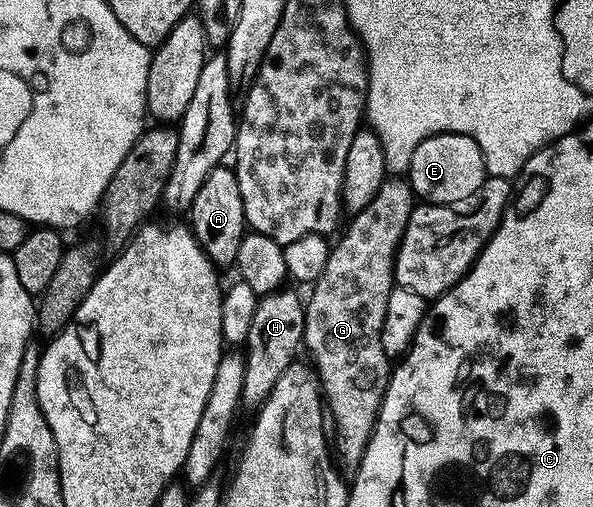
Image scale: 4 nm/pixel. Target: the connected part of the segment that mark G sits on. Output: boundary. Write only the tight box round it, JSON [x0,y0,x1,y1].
[303,175,417,475]

